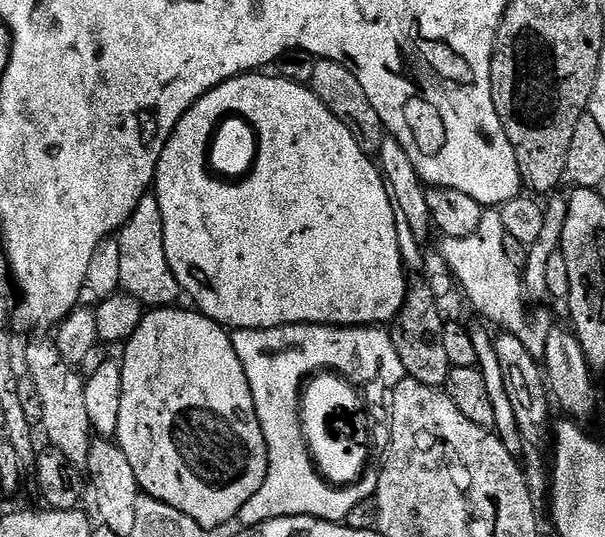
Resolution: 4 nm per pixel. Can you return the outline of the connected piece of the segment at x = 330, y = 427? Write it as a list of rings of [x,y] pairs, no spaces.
[[[309,368],[302,375],[302,387],[296,391],[296,429],[300,429],[300,441],[306,446],[311,474],[317,476],[320,485],[329,491],[345,490],[348,485],[360,480],[368,461],[368,417],[364,414],[364,405],[356,394],[356,385],[344,381],[338,375],[322,375],[322,371]]]

